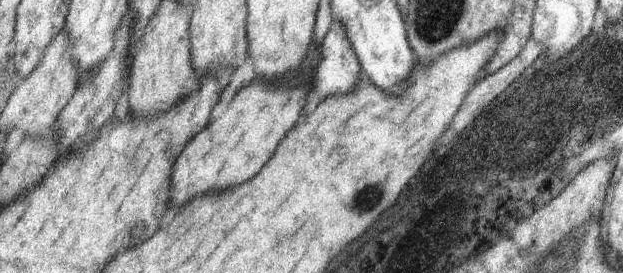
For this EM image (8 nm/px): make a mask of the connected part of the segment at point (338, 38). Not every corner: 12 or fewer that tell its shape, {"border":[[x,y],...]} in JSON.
{"border":[[343,21],[320,45],[312,89],[321,104],[354,92],[364,73]]}

